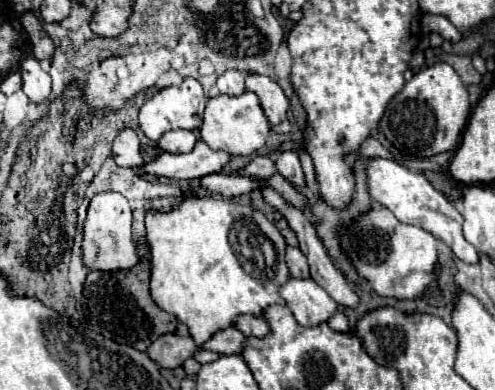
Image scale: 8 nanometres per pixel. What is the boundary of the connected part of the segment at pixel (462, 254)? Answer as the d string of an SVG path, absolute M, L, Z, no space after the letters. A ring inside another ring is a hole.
M381 157L367 159L365 165L367 165L367 191L373 201L387 207L399 221L419 225L425 231L429 231L431 235L435 235L437 239L441 239L445 245L451 247L451 251L455 253L457 259L461 259L465 263L479 263L479 253L463 237L461 213L453 209L453 205L445 199L443 193L433 189L433 185L425 179L425 175L411 173L409 169L401 167L399 163L391 161L391 159L381 159Z

